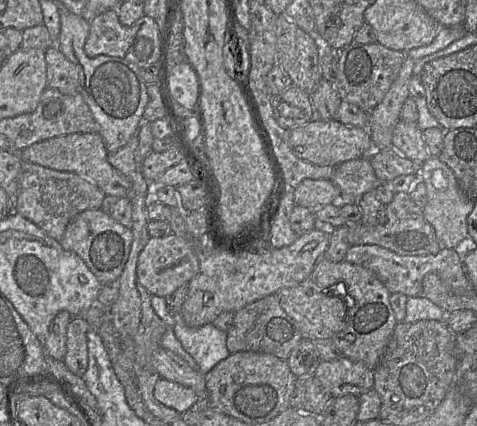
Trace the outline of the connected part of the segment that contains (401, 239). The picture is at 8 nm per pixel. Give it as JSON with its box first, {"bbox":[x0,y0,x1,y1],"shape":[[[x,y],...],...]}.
{"bbox":[347,193,442,256],"shape":[[[396,193],[392,202],[386,205],[386,216],[387,221],[382,225],[366,226],[361,222],[352,225],[347,236],[350,245],[378,245],[405,256],[434,255],[442,249],[433,227],[423,216],[423,210],[413,202],[409,193]]]}

